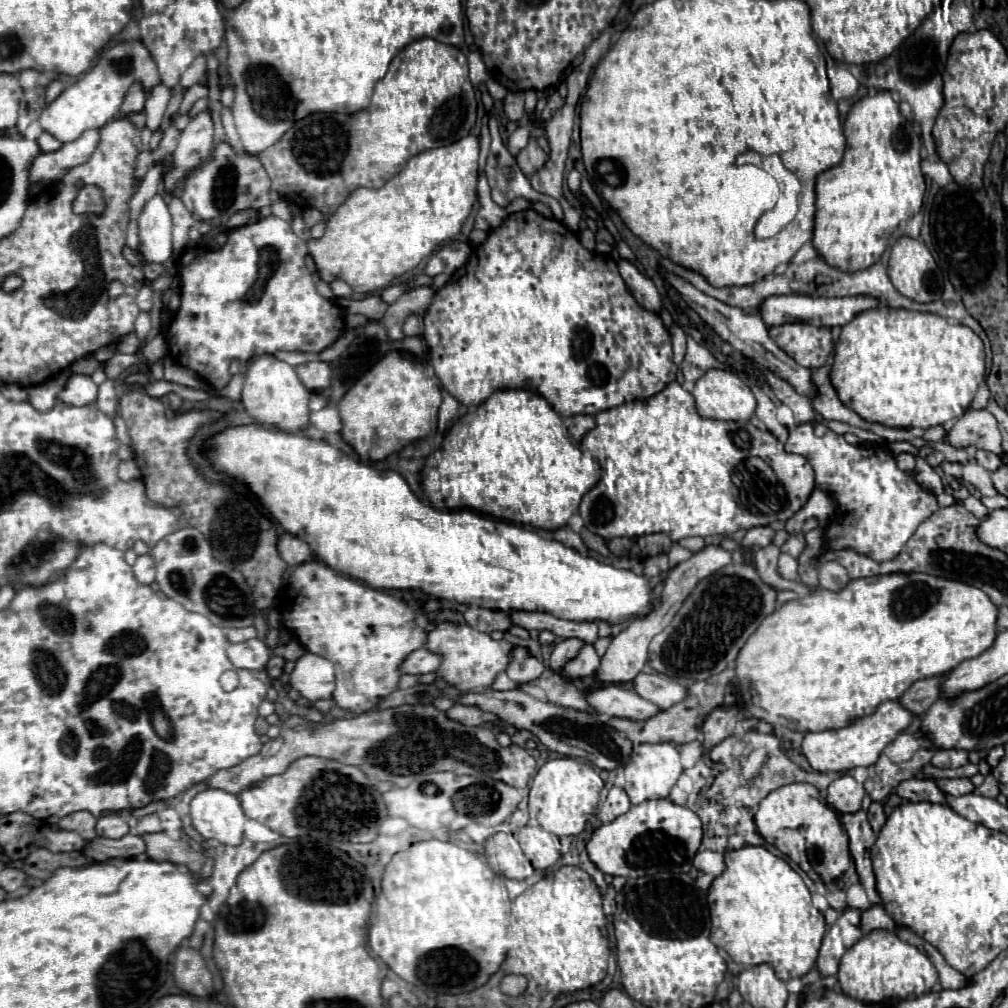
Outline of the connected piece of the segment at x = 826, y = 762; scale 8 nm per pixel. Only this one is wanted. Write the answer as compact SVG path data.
M896 700L882 702L872 716L856 718L850 726L840 730L808 732L802 740L802 754L816 772L846 772L856 766L872 766L882 750L912 722L912 714L904 710Z

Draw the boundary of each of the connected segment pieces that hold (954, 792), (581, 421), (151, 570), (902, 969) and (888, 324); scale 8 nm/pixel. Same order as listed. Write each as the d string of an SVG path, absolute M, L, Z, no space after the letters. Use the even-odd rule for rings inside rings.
M930 778L936 782L936 786L944 792L944 794L950 794L950 796L964 796L964 794L970 794L974 790L970 778L954 778L954 780L948 780L948 778Z
M570 416L570 418L564 418L564 424L566 424L570 436L572 436L576 442L580 442L582 436L584 436L588 430L592 430L592 426L594 426L594 416Z
M148 554L138 556L138 560L136 560L136 564L134 564L134 576L136 576L142 584L152 584L152 582L154 582L156 566L154 566L152 556L148 556Z
M874 930L858 940L840 960L838 982L846 996L862 1002L882 1000L906 1000L910 996L922 996L932 990L938 980L938 972L932 962L912 944L902 942L894 932Z
M886 306L864 310L864 314L858 314L848 326L842 326L830 368L832 386L836 386L840 402L856 410L864 420L888 428L930 428L962 416L974 392L984 382L984 374L984 344L968 326L948 324L942 316L930 312Z

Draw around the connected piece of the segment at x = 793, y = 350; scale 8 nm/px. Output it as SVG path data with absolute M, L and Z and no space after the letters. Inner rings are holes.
M810 324L772 326L770 338L804 368L824 366L832 352L830 328L816 328Z

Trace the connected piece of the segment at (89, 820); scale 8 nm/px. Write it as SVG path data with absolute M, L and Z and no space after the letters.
M74 812L74 814L68 814L68 816L60 818L58 826L62 830L74 830L82 838L86 838L86 840L96 838L96 818L90 812Z

